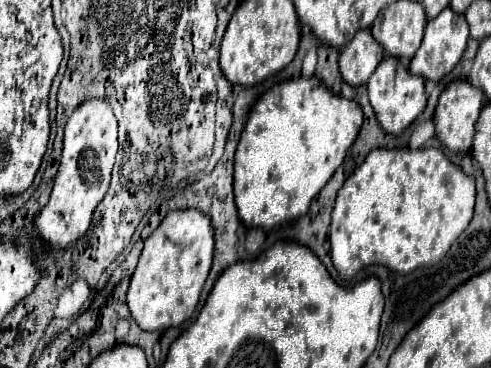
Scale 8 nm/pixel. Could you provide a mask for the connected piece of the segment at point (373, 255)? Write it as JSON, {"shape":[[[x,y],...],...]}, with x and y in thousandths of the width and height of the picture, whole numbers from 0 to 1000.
{"shape":[[[760,405],[686,524],[670,622],[678,720],[699,758],[715,758],[735,726],[760,715],[788,720],[804,742],[837,742],[862,720],[886,720],[955,611],[963,563],[967,486],[923,448],[898,405]]]}

